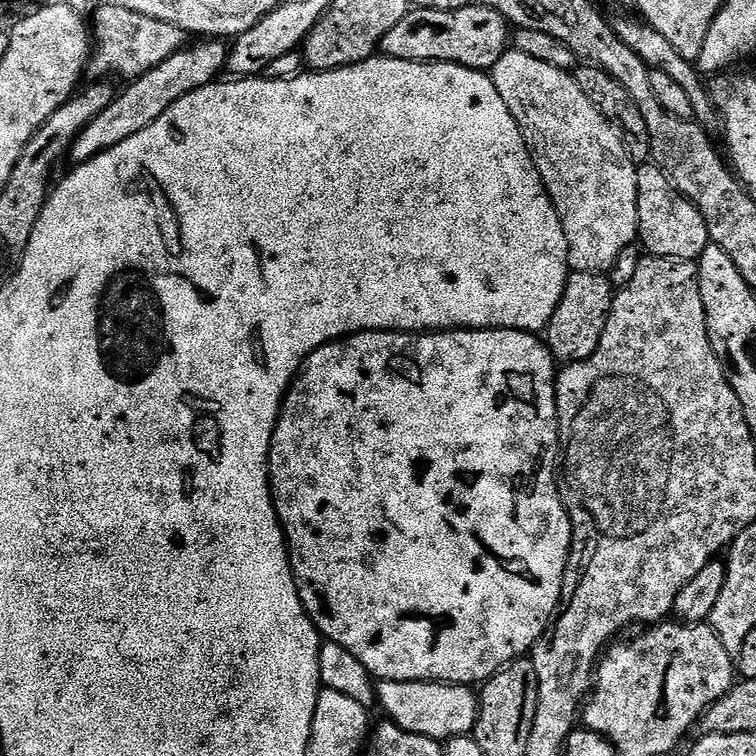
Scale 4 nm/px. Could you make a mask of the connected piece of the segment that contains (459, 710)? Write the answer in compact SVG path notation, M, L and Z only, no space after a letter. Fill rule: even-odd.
M381 680L378 684L378 704L384 707L389 721L410 734L422 734L431 740L447 742L454 736L469 735L476 727L480 701L467 684L441 684L434 680Z

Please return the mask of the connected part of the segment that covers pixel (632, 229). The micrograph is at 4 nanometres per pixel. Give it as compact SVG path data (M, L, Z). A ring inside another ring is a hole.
M515 50L504 53L502 58L490 69L490 75L494 86L498 86L498 94L502 94L502 102L510 110L510 114L518 122L520 132L524 135L526 146L530 150L532 160L536 163L538 174L546 186L548 196L556 207L556 213L560 215L560 221L564 223L564 233L568 243L568 266L572 272L603 272L607 273L620 260L620 255L633 243L637 243L640 234L640 223L638 222L638 178L636 177L637 164L632 161L628 148L624 145L624 138L620 129L615 128L600 111L582 94L582 86L578 86L575 75L572 72L563 72L554 66L546 66L546 62L538 62L538 58L530 58L530 54L522 54Z

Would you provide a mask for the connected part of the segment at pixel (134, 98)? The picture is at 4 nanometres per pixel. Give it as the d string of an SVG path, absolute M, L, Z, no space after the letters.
M208 38L203 42L192 43L179 48L174 54L170 54L170 58L166 58L166 62L154 66L154 70L131 81L125 92L121 91L106 110L99 112L76 135L76 140L70 149L71 159L74 158L73 161L76 164L85 164L98 154L118 146L118 142L126 142L126 138L134 138L134 134L138 134L138 130L146 130L146 126L158 122L158 118L162 118L162 114L166 114L166 110L170 110L170 106L174 106L174 102L178 102L178 98L186 98L186 94L190 94L194 90L202 90L208 84L217 83L228 67L229 45L220 38Z

